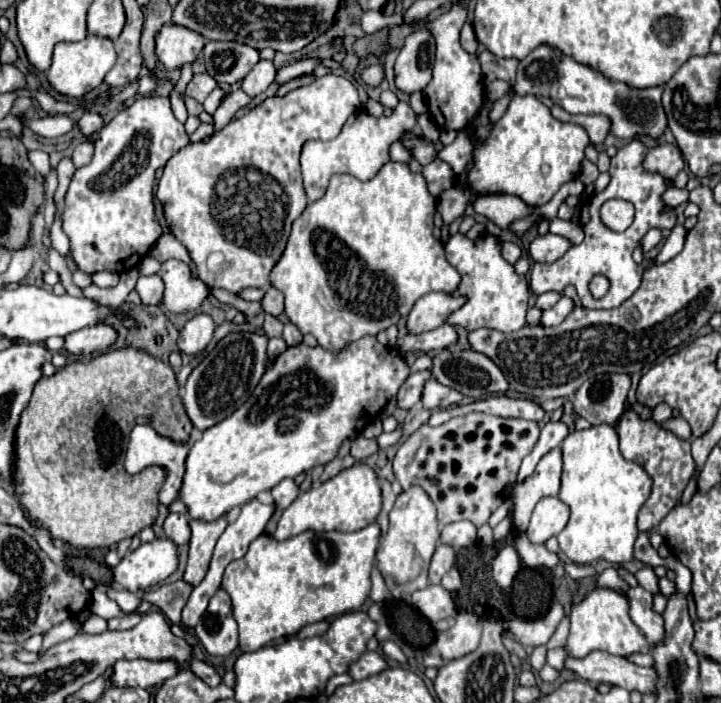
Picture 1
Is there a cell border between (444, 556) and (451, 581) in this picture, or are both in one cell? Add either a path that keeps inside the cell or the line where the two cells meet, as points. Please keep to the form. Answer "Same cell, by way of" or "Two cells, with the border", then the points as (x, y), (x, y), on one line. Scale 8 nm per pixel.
Two cells, with the border (441, 585), (442, 578), (453, 567), (455, 567)

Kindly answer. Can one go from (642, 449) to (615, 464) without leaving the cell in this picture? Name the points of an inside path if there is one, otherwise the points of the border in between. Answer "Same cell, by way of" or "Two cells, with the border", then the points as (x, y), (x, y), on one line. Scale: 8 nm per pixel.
Two cells, with the border (617, 429), (619, 449), (622, 456), (628, 460), (640, 462), (646, 474), (652, 479), (650, 497), (640, 508), (637, 517), (639, 533)

